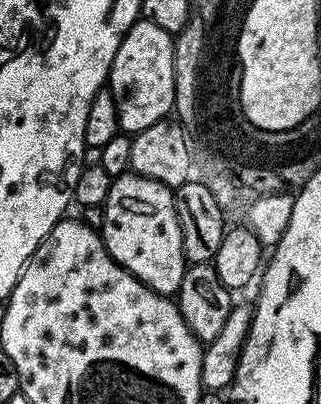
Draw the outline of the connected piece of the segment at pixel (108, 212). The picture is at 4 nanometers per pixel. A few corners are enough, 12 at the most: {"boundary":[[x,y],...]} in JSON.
{"boundary":[[113,179],[102,207],[108,253],[175,297],[186,261],[173,189]]}

